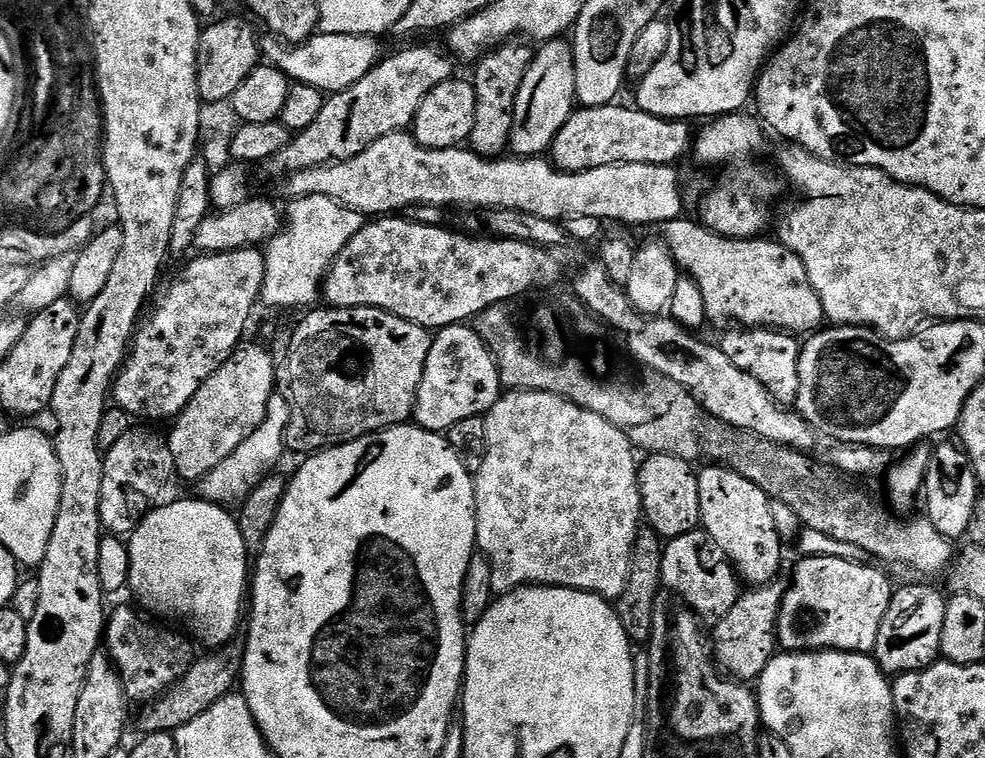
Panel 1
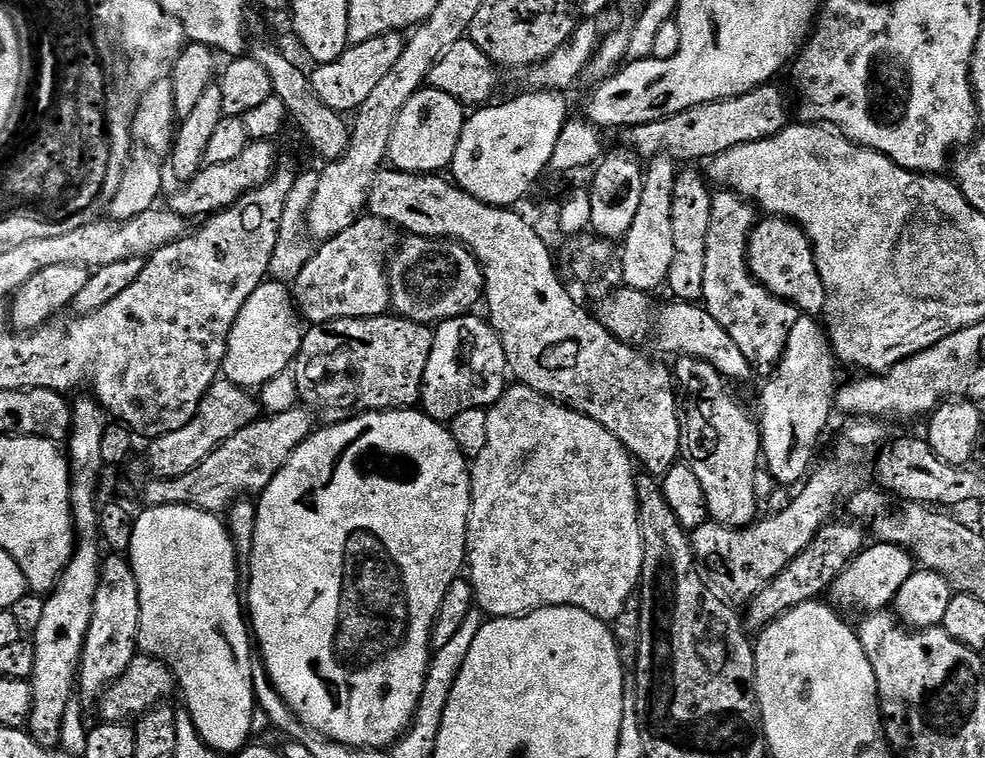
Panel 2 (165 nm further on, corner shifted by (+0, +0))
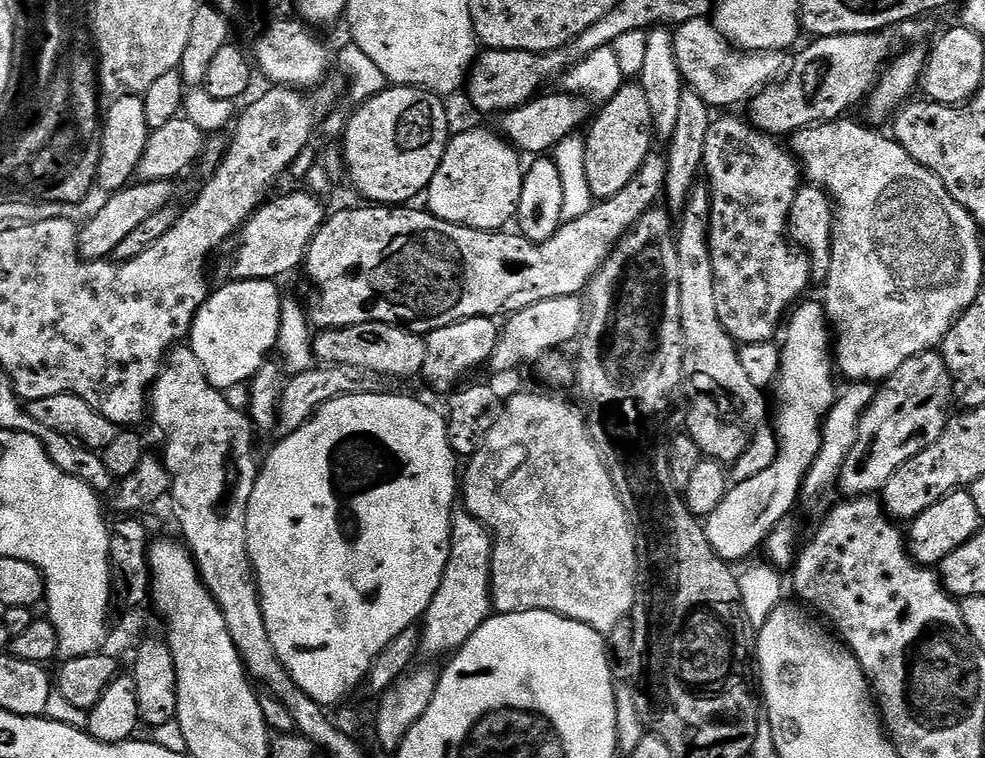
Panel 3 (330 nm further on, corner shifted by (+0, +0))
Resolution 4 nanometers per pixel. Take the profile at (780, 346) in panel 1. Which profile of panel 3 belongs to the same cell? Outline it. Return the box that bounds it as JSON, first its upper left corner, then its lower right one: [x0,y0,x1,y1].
[702,114,813,345]

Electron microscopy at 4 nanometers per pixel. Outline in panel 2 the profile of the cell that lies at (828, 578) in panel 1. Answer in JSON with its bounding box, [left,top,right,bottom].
[830,543,914,614]

